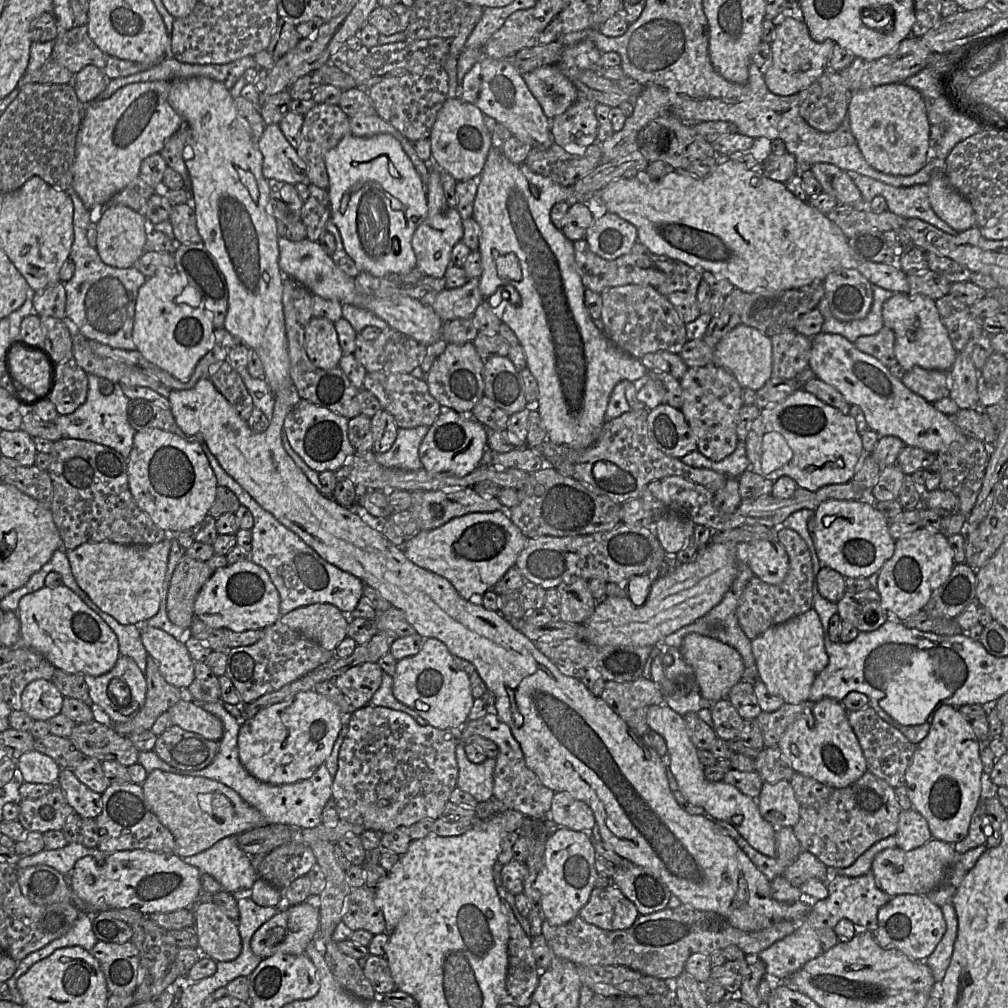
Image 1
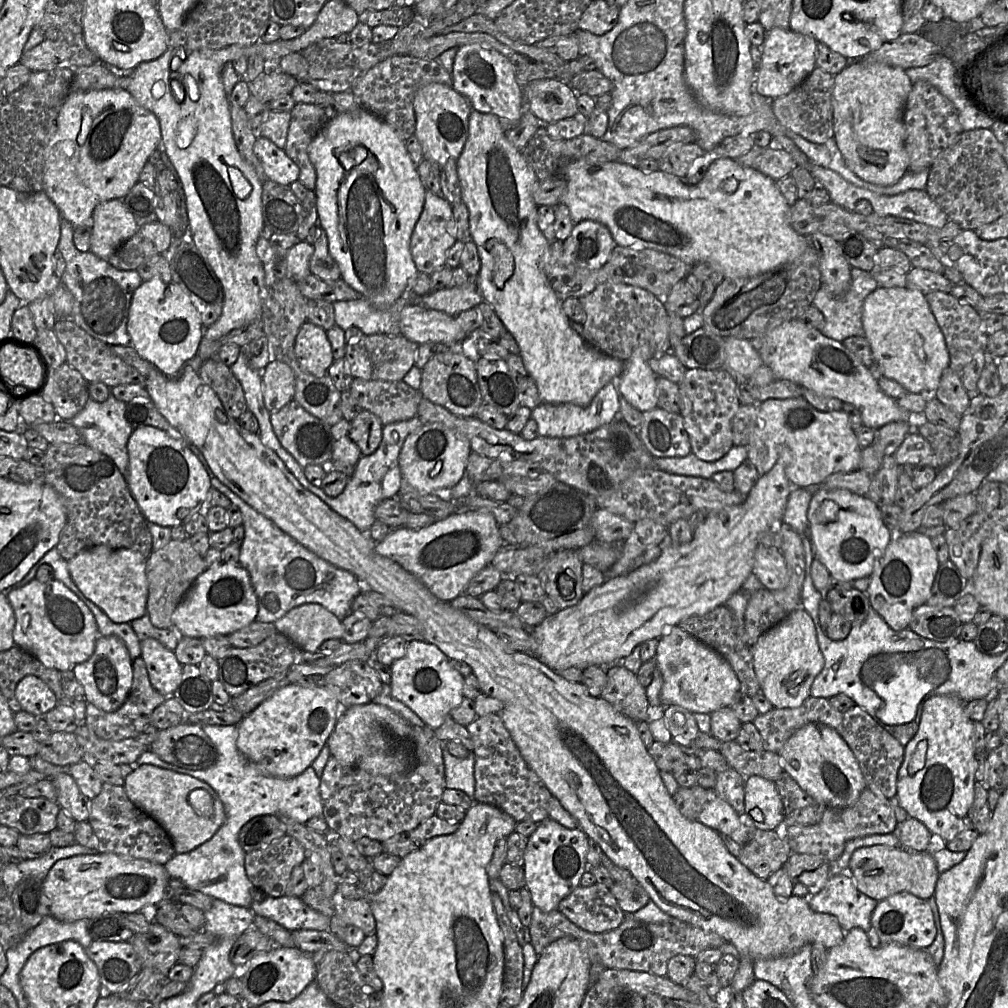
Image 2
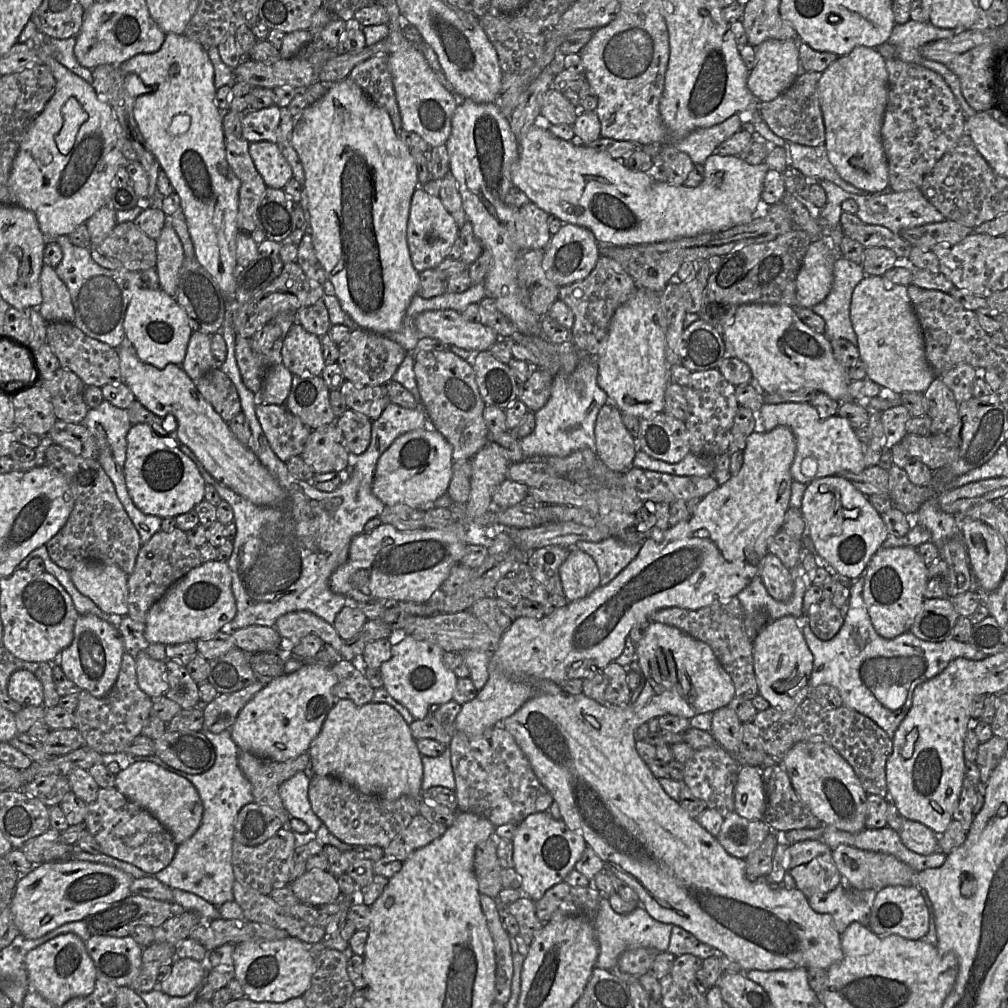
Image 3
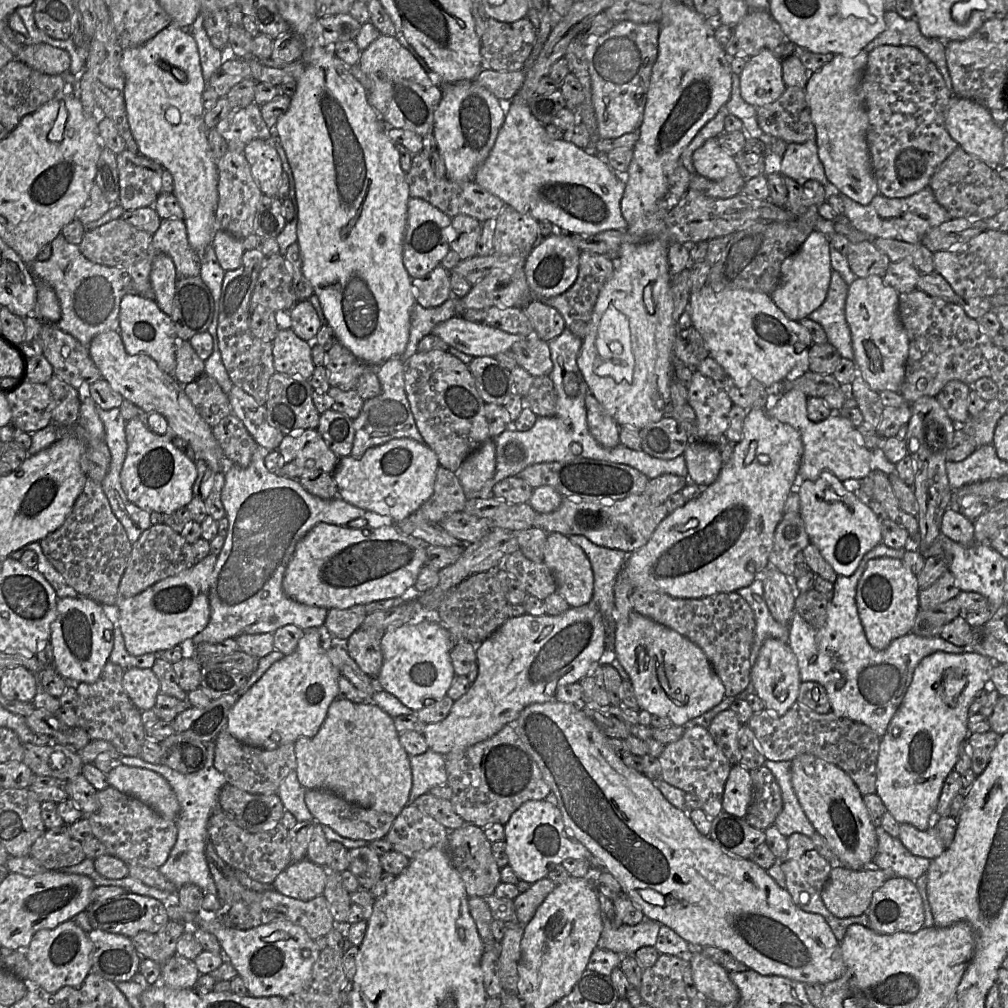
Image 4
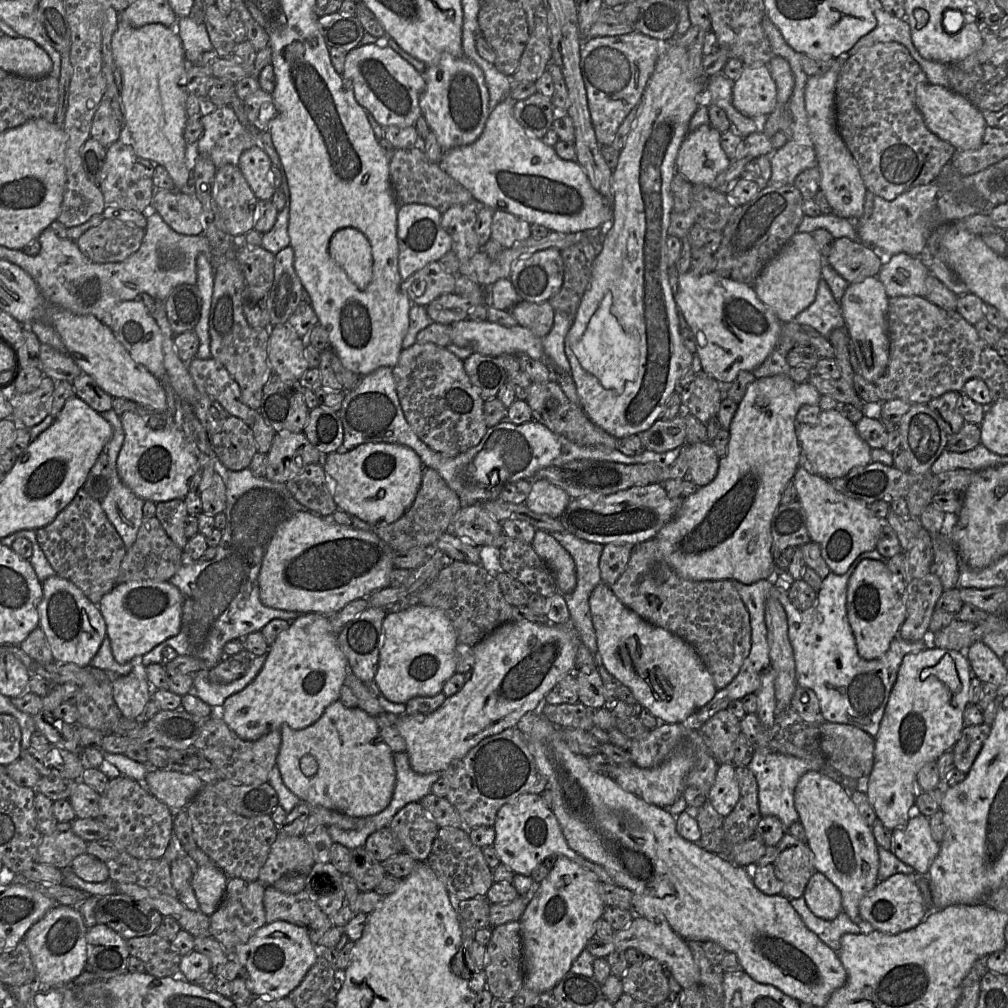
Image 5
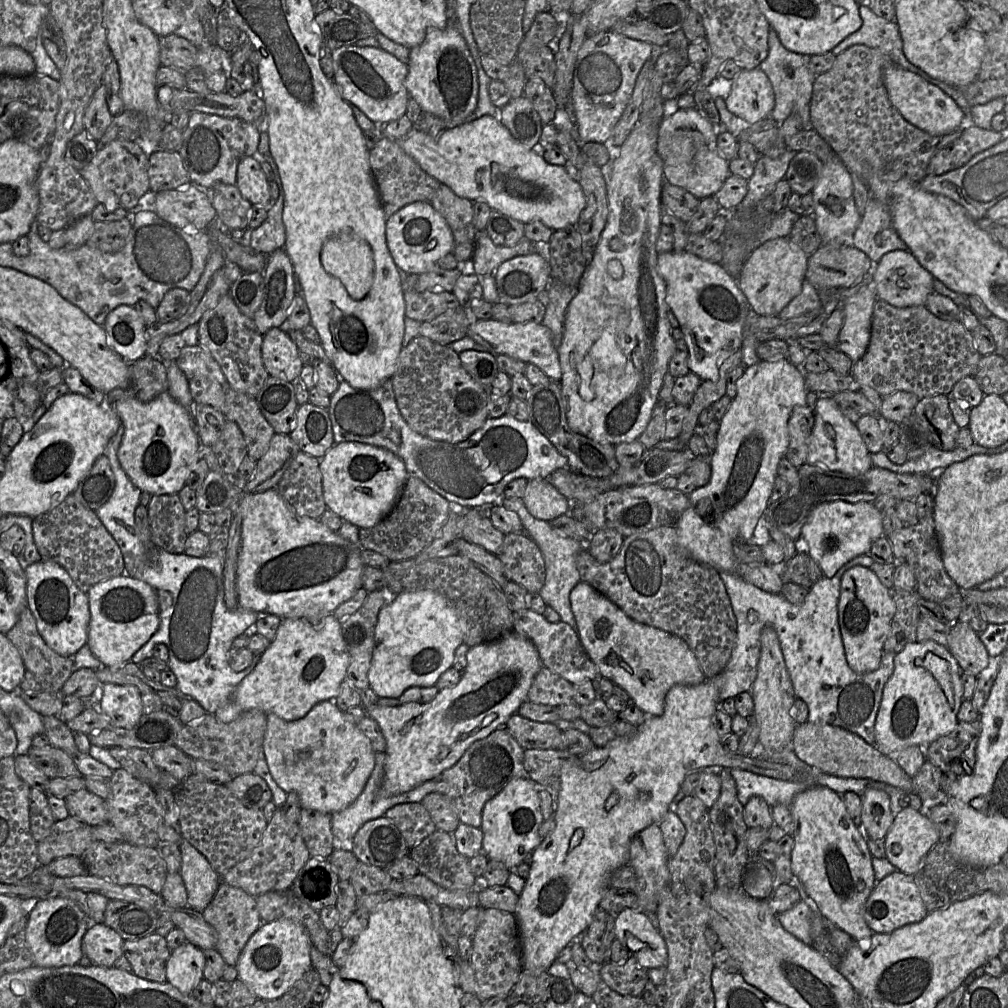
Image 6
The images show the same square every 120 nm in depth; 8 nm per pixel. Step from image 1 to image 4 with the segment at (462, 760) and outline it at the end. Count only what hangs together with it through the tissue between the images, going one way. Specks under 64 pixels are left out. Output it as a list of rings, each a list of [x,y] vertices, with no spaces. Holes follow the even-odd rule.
[[[428,750],[410,757],[412,787],[408,804],[441,784],[447,784],[444,755]]]

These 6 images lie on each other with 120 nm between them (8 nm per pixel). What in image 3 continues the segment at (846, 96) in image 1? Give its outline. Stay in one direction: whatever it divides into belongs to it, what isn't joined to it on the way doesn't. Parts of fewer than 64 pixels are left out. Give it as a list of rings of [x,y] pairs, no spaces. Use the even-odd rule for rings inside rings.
[[[800,72],[793,84],[776,99],[759,104],[762,119],[778,137],[804,146],[815,147],[825,142],[825,126],[820,107],[817,85],[820,72]]]

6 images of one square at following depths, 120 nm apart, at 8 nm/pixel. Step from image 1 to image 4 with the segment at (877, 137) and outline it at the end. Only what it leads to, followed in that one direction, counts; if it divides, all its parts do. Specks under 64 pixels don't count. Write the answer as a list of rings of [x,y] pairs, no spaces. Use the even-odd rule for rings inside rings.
[[[861,50],[854,57],[834,55],[829,63],[811,73],[804,87],[825,175],[841,194],[861,205],[868,205],[879,194],[867,143],[869,118],[858,90],[868,54]]]

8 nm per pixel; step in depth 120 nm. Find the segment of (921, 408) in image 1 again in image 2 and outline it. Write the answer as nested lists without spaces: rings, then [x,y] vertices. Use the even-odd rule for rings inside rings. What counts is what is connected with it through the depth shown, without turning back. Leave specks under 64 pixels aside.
[[[798,319],[786,321],[761,337],[750,339],[750,341],[760,353],[763,364],[773,371],[776,379],[791,380],[818,394],[851,403],[859,410],[863,424],[872,429],[880,429],[890,422],[903,421],[907,422],[912,430],[916,430],[918,426],[928,421],[923,413],[913,413],[905,410],[898,405],[895,398],[886,395],[870,369],[842,342],[826,337],[820,330],[809,327]]]

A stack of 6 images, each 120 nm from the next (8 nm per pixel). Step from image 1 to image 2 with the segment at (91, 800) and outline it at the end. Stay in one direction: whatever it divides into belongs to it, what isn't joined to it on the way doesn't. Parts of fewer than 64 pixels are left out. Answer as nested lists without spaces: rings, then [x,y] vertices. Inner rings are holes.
[[[37,755],[29,757],[33,770],[44,773],[51,779],[57,791],[57,803],[76,821],[88,821],[91,801],[79,789],[69,773],[69,767],[54,765]]]

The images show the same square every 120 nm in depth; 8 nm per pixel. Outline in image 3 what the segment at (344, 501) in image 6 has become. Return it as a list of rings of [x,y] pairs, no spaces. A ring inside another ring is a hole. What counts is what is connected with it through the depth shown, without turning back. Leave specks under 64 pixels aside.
[[[414,430],[398,437],[377,462],[373,494],[385,506],[401,504],[412,509],[427,509],[447,493],[452,477],[452,452],[452,446],[436,430]]]

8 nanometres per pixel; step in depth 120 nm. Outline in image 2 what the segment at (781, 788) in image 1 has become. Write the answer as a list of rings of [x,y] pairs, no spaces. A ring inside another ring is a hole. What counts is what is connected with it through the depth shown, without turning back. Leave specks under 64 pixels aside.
[[[751,775],[744,780],[744,813],[748,813],[756,829],[775,829],[783,822],[783,803],[774,781],[759,775]],[[757,807],[762,811],[763,822],[756,821],[751,811]]]

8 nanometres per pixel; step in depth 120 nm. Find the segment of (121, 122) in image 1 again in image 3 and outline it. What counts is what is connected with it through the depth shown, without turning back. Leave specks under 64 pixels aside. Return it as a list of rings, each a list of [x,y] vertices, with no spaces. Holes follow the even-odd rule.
[[[35,46],[42,65],[49,67],[55,80],[55,92],[41,113],[34,117],[19,151],[14,159],[9,176],[11,204],[32,211],[46,242],[61,235],[69,235],[101,207],[109,203],[111,181],[120,167],[128,161],[121,152],[125,130],[112,107],[102,101],[92,84],[47,55],[40,46]]]

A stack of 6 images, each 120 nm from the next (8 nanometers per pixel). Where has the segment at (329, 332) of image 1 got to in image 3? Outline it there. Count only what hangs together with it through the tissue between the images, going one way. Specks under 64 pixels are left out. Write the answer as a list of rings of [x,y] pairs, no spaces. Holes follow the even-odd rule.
[[[295,323],[283,338],[281,364],[299,377],[321,376],[326,367],[319,336],[307,332]]]

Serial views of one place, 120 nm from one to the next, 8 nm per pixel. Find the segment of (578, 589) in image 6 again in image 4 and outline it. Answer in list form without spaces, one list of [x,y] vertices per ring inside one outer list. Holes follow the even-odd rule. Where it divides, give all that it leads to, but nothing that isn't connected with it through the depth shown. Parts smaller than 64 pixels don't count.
[[[634,610],[627,623],[616,621],[614,651],[633,685],[640,710],[668,717],[672,725],[685,726],[726,696],[721,679],[697,644]]]

